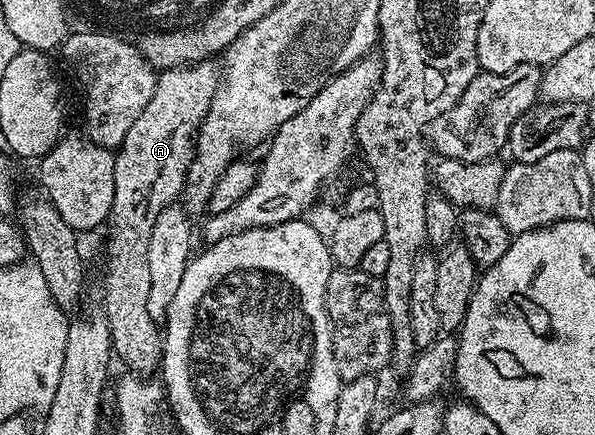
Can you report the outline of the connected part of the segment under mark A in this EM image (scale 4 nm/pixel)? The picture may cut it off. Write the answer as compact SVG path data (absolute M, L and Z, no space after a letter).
M213 61L198 62L194 66L181 66L164 70L158 74L156 92L144 107L144 112L136 116L136 124L128 128L122 145L114 155L116 168L116 192L112 196L112 208L108 219L110 226L110 248L106 252L106 307L104 313L110 329L110 344L113 353L126 366L131 366L138 376L150 376L159 369L162 360L162 339L159 323L152 320L148 312L148 291L152 284L152 268L148 268L148 240L156 224L156 216L164 212L168 205L177 203L185 191L186 178L190 175L190 165L194 163L198 126L202 117L210 111L212 96L220 89L220 70Z

